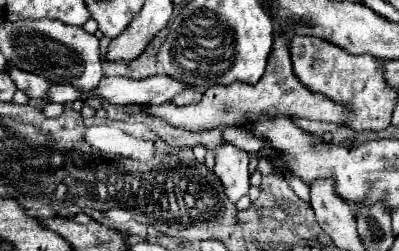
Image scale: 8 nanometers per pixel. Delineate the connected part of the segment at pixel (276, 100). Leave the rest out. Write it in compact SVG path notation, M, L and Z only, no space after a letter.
M276 36L272 52L268 56L268 64L264 70L264 76L256 84L230 84L228 88L212 86L204 92L204 98L194 106L176 106L174 102L148 106L142 104L142 108L166 120L168 124L182 128L182 130L210 130L210 128L226 128L226 126L246 126L262 116L292 116L292 118L308 118L308 120L320 120L320 122L332 122L338 126L344 126L344 108L340 104L332 104L328 96L316 96L316 92L308 92L304 84L296 80L296 74L292 72L290 52L288 52L288 40L284 36Z

